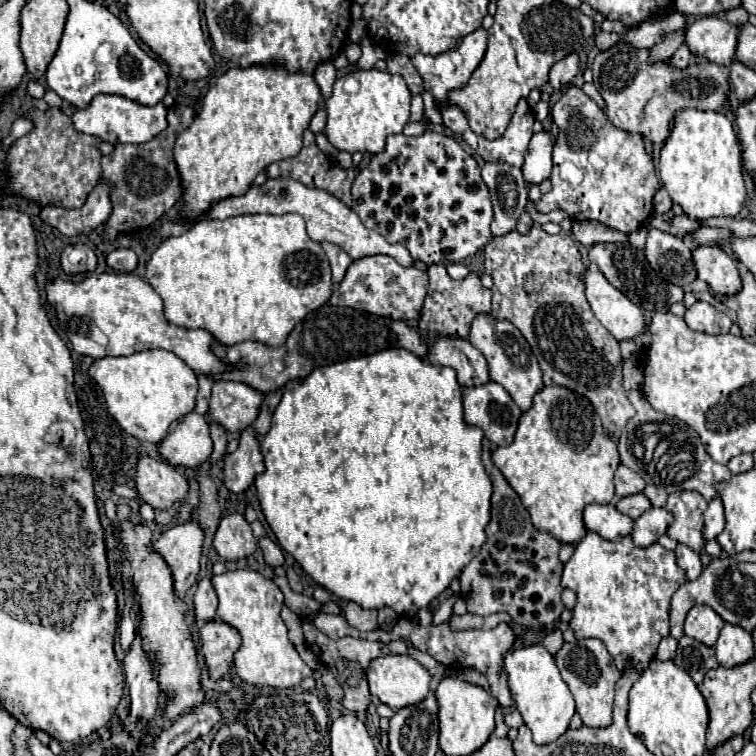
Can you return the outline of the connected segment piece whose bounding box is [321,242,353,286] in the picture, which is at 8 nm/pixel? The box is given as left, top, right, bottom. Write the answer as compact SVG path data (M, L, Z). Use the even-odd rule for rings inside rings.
M323 242L321 246L327 252L327 258L329 258L329 264L331 264L331 272L333 272L333 284L337 286L343 280L343 276L345 276L347 268L351 266L353 260L343 248L339 248L339 246L331 244L331 242Z

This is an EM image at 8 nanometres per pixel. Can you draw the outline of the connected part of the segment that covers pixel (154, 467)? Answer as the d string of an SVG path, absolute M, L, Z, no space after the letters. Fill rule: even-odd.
M143 456L137 464L135 486L141 498L155 510L171 508L187 496L187 480L171 464Z

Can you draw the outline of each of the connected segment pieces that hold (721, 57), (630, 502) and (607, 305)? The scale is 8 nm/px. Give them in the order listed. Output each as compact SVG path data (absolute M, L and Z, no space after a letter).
M721 16L701 18L693 22L685 32L685 42L693 54L725 66L735 62L737 38L739 26L729 24Z
M633 494L633 496L621 498L621 500L615 504L615 508L635 520L635 518L639 518L643 512L647 512L647 510L651 508L651 502L647 500L645 494Z
M585 270L585 282L585 294L593 314L619 342L635 340L645 332L647 320L643 310L613 288L599 270Z

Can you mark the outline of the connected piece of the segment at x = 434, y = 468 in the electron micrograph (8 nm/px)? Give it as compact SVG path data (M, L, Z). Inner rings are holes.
M387 348L371 356L315 368L301 384L289 382L283 388L281 402L271 418L271 428L261 438L265 472L255 478L256 495L267 524L271 526L281 548L287 550L317 584L341 600L357 602L365 610L379 610L389 606L401 616L415 616L419 608L429 606L443 590L449 588L449 584L463 572L467 562L479 554L483 542L487 542L485 530L491 518L489 500L493 490L491 480L481 464L481 440L483 430L477 426L467 426L463 422L461 386L453 368L433 366L403 348Z

